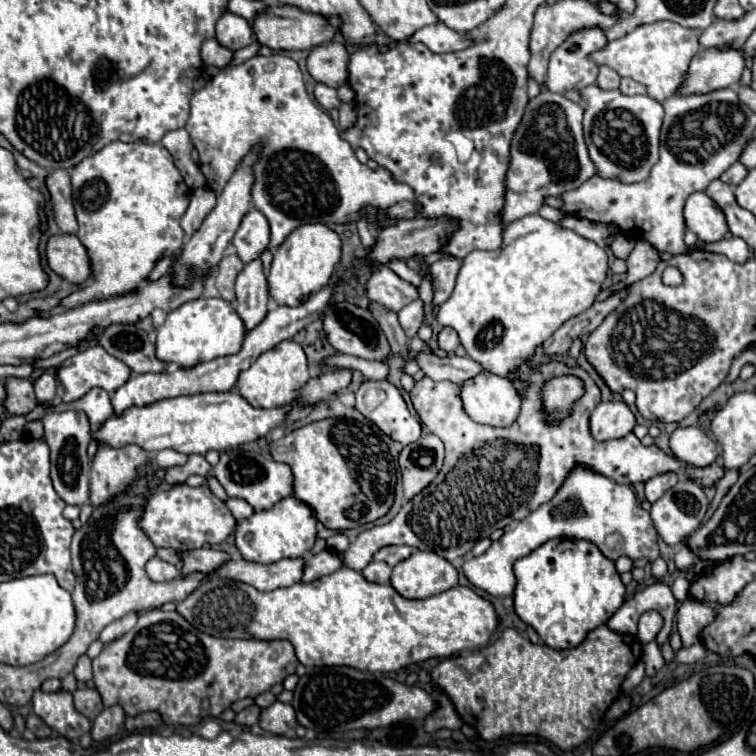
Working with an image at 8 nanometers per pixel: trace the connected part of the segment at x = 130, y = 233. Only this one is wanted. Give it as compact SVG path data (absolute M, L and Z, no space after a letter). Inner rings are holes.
M146 141L108 143L106 147L86 157L86 161L80 161L72 169L72 197L78 219L76 235L88 251L92 275L84 285L80 285L78 291L72 291L60 301L58 305L60 309L74 309L90 301L110 299L138 289L148 279L150 271L162 257L174 255L184 245L184 231L180 227L180 217L188 207L190 189L186 187L180 171L176 169L174 157L170 157L170 153L162 149L160 143L154 145Z

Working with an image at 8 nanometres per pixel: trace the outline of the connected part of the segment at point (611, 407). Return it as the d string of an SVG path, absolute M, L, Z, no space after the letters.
M624 401L598 403L598 407L590 415L590 433L596 441L624 437L634 429L634 425L634 413L628 409Z

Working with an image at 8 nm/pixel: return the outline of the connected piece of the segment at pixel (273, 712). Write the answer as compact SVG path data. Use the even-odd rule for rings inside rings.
M274 701L270 707L262 709L260 713L260 721L258 725L272 735L284 735L288 731L288 727L296 725L296 717L294 717L294 709L286 703Z

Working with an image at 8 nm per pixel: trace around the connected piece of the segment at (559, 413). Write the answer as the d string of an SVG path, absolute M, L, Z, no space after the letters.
M554 377L546 387L544 387L544 407L550 413L552 419L560 421L564 419L572 403L580 399L584 393L584 385L576 377Z

